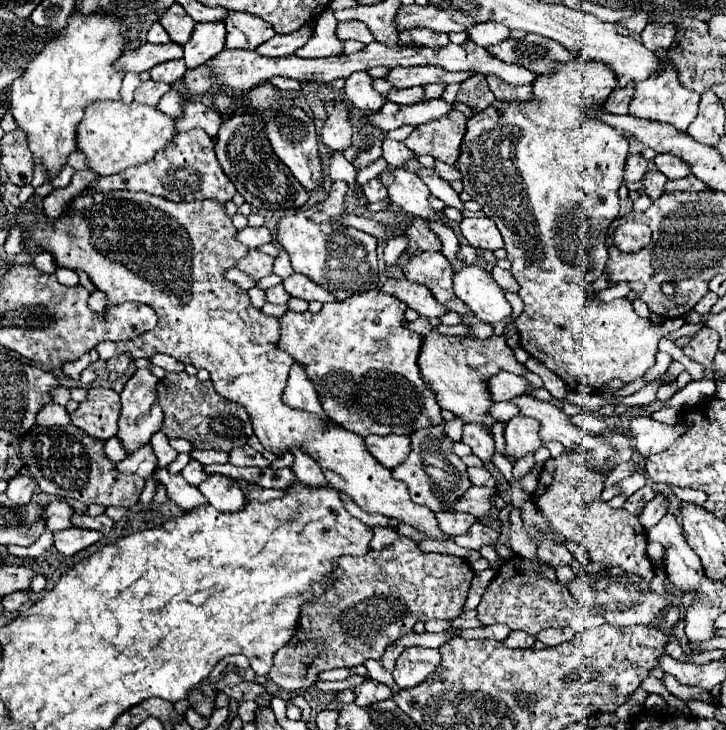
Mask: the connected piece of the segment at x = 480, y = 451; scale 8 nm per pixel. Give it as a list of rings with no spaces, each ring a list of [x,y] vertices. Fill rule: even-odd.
[[[466,423],[462,433],[462,443],[470,445],[474,455],[482,461],[490,461],[494,455],[494,437],[492,431],[486,429],[482,423]]]

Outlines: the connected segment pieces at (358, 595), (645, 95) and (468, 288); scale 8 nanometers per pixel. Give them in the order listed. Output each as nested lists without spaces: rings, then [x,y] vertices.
[[[398,537],[382,551],[370,549],[364,557],[338,557],[334,563],[336,581],[326,591],[320,585],[314,585],[316,597],[310,601],[310,605],[302,607],[294,637],[274,655],[270,679],[286,691],[312,687],[322,671],[336,667],[356,667],[364,665],[366,659],[380,659],[388,645],[412,633],[416,621],[426,623],[430,619],[456,619],[462,613],[462,605],[468,597],[468,589],[474,577],[474,571],[466,559],[444,553],[424,553],[418,547],[418,541],[410,537]]]
[[[662,59],[662,73],[648,77],[646,81],[640,81],[634,87],[634,99],[630,105],[630,115],[648,119],[648,121],[660,121],[660,123],[670,123],[674,125],[680,133],[686,133],[688,125],[696,119],[698,115],[698,103],[700,95],[694,91],[688,91],[680,85],[678,81],[678,71],[674,71],[666,59]]]
[[[462,267],[456,271],[454,295],[464,301],[478,319],[486,323],[498,323],[512,313],[512,307],[506,301],[500,285],[482,267]]]

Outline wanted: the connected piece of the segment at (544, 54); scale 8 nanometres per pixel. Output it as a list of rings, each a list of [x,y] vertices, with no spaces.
[[[526,35],[522,39],[506,39],[498,45],[486,47],[486,51],[504,63],[522,65],[534,73],[552,73],[554,63],[570,61],[574,55],[556,41],[542,35]]]

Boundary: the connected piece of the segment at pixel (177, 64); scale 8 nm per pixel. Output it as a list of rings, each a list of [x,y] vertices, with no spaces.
[[[184,59],[160,63],[160,65],[156,65],[150,73],[152,73],[152,79],[154,79],[154,81],[164,81],[164,83],[172,85],[172,83],[176,83],[178,79],[182,79],[184,73],[186,73]]]

